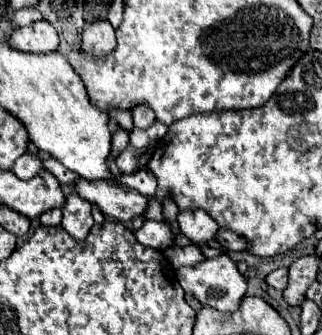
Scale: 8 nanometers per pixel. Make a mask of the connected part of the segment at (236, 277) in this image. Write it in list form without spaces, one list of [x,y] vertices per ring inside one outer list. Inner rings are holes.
[[[228,255],[208,259],[200,265],[180,267],[176,273],[178,273],[178,283],[182,285],[184,291],[192,291],[202,305],[208,305],[208,307],[212,307],[216,311],[222,311],[222,313],[238,311],[240,303],[242,303],[242,297],[246,295],[246,289],[248,289],[248,283],[246,283],[244,275],[236,269],[234,261]]]

